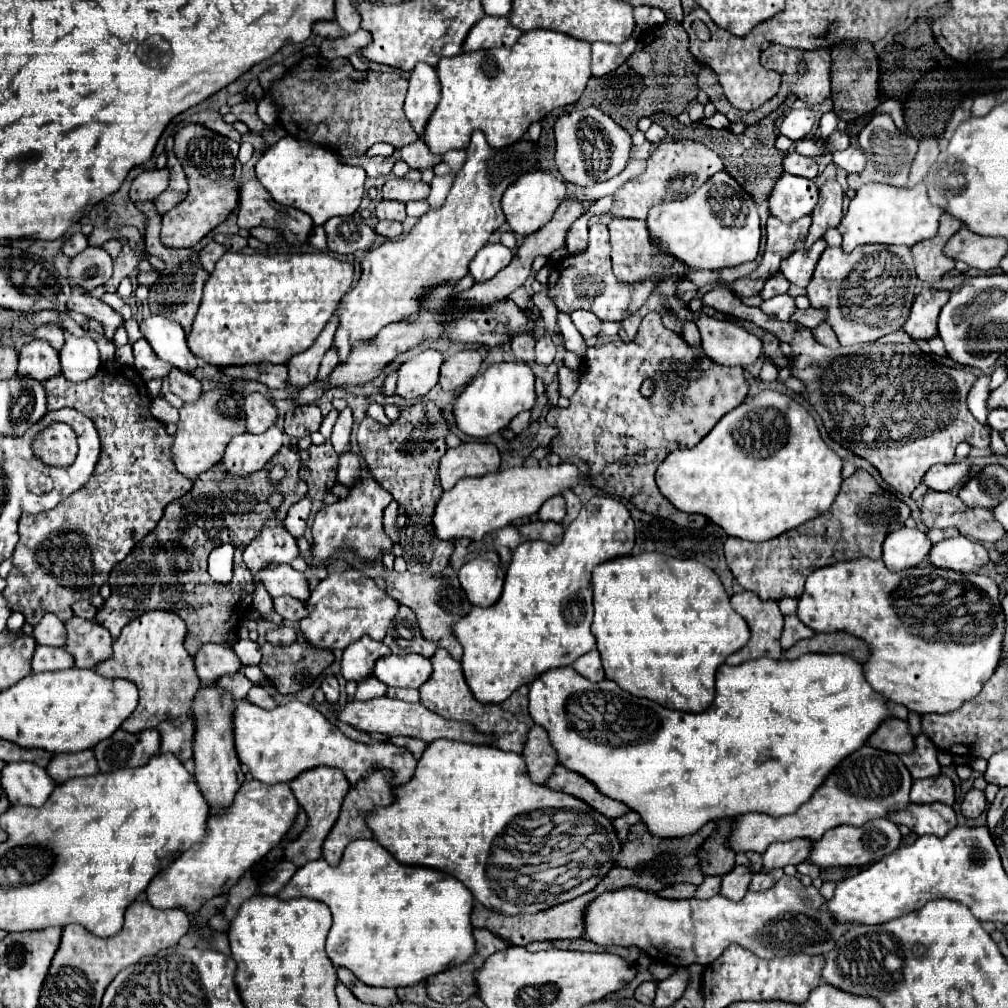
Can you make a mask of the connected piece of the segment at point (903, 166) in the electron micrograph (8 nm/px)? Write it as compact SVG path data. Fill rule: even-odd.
M875 115L869 125L859 133L859 145L867 157L867 167L863 173L851 173L847 177L847 183L851 189L861 189L865 183L885 183L885 185L895 185L895 187L905 187L907 177L909 177L909 167L911 161L917 153L917 141L909 135L903 135L891 115Z

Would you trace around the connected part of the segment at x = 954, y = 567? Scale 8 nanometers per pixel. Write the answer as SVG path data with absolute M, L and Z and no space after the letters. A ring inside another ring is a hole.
M963 535L935 543L927 559L935 567L943 567L959 573L973 573L989 563L989 555L985 547Z

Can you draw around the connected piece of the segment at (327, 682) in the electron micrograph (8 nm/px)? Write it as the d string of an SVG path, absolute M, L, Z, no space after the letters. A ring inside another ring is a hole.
M325 677L321 683L321 689L325 691L325 697L329 703L337 703L339 701L339 683L335 677Z

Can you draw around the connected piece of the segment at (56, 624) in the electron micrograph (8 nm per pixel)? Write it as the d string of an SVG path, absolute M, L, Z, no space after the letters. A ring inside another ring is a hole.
M47 613L39 625L33 631L33 637L37 645L51 645L51 647L63 647L65 645L65 625L59 617L53 613Z

